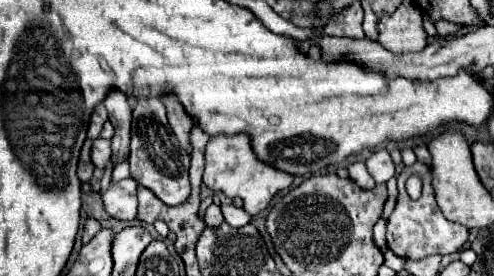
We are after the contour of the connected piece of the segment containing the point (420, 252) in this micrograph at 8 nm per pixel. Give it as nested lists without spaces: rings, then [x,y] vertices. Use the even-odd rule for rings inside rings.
[[[417,161],[413,167],[403,167],[403,171],[397,177],[397,187],[399,187],[399,199],[395,205],[395,211],[391,213],[389,221],[387,221],[387,245],[389,249],[403,257],[403,259],[425,259],[429,255],[451,255],[455,251],[461,251],[461,247],[465,245],[467,237],[469,237],[469,229],[457,223],[451,223],[443,217],[443,213],[439,211],[439,205],[435,203],[435,193],[431,187],[431,173],[429,167],[421,161]],[[419,173],[423,179],[423,193],[417,201],[413,201],[407,191],[405,191],[405,181],[409,175]]]

